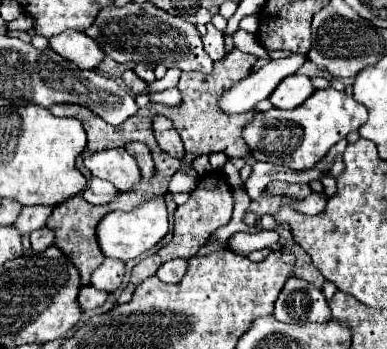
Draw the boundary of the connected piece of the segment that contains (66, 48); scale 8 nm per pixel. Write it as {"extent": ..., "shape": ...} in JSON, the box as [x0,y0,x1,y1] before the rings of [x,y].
{"extent":[50,30,104,70],"shape":[[[64,30],[62,34],[52,36],[50,48],[62,58],[74,62],[80,70],[96,70],[104,60],[104,52],[100,50],[100,46],[84,32],[76,30]]]}

